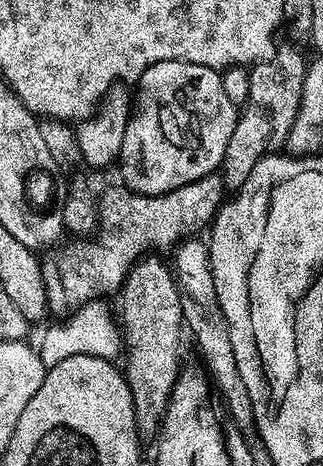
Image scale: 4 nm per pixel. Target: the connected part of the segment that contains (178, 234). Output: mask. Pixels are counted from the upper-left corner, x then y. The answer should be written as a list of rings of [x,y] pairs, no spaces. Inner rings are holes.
[[[216,173],[213,175],[206,175],[205,177],[201,177],[197,181],[189,181],[189,185],[181,185],[177,189],[173,189],[169,193],[165,193],[164,195],[137,195],[134,191],[128,191],[126,186],[118,185],[119,187],[111,187],[108,189],[104,195],[101,195],[101,198],[97,203],[97,234],[94,237],[80,238],[78,241],[73,241],[77,243],[71,243],[67,248],[64,249],[63,252],[59,255],[59,260],[55,263],[55,268],[50,268],[49,274],[46,276],[46,283],[48,290],[59,291],[59,295],[64,299],[65,302],[71,306],[71,309],[78,309],[83,306],[85,303],[89,303],[95,300],[98,300],[100,297],[107,297],[103,295],[107,295],[112,291],[112,293],[118,292],[120,288],[122,288],[123,282],[125,281],[125,277],[131,271],[131,267],[138,259],[143,258],[144,255],[148,253],[164,253],[163,251],[170,252],[172,248],[176,246],[180,241],[194,236],[196,233],[199,233],[199,230],[206,228],[208,224],[212,222],[215,218],[216,212],[225,202],[225,188],[223,185],[223,177],[222,174]]]

